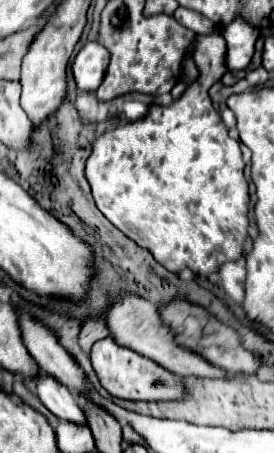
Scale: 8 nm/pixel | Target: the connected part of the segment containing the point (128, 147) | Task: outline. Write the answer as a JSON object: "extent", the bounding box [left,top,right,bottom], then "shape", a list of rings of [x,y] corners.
{"extent":[85,33,249,277],"shape":[[[219,33],[197,35],[193,61],[199,69],[199,77],[169,107],[151,105],[141,121],[125,123],[115,131],[97,137],[85,167],[85,177],[89,177],[99,211],[139,247],[151,251],[151,255],[173,273],[191,269],[199,277],[209,277],[217,273],[223,263],[237,261],[247,239],[249,193],[243,177],[245,165],[241,149],[239,143],[227,135],[227,127],[213,109],[207,93],[227,71],[225,51],[227,43]]]}

